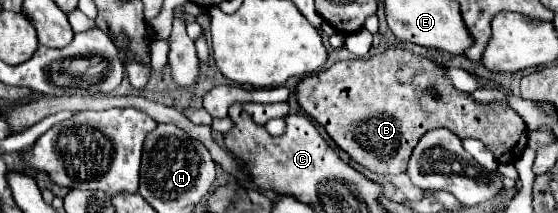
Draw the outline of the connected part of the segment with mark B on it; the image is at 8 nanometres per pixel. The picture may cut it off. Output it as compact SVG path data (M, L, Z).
M389 48L367 60L343 60L319 74L303 78L297 88L297 100L301 108L327 130L337 148L347 152L349 158L363 168L377 174L405 172L407 158L417 146L421 134L441 126L453 130L459 138L481 140L493 152L497 162L517 162L527 148L527 126L515 110L505 104L475 104L467 92L453 88L453 84L443 76L441 66L403 48Z

